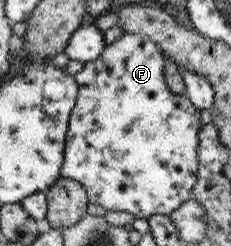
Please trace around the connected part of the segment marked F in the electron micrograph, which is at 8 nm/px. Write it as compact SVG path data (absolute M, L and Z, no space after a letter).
M123 33L119 39L107 45L100 57L95 59L95 62L86 63L82 71L78 71L74 77L79 85L79 93L71 113L70 127L67 131L66 159L63 162L61 177L79 181L87 191L89 203L96 203L96 205L104 207L107 211L126 211L126 213L132 213L135 218L148 219L156 214L169 216L174 210L178 210L184 202L192 197L194 184L197 180L199 171L198 133L200 133L203 122L201 121L200 111L194 107L188 97L182 97L182 94L174 95L168 89L168 85L164 81L164 55L158 51L155 41L150 40L144 34Z

